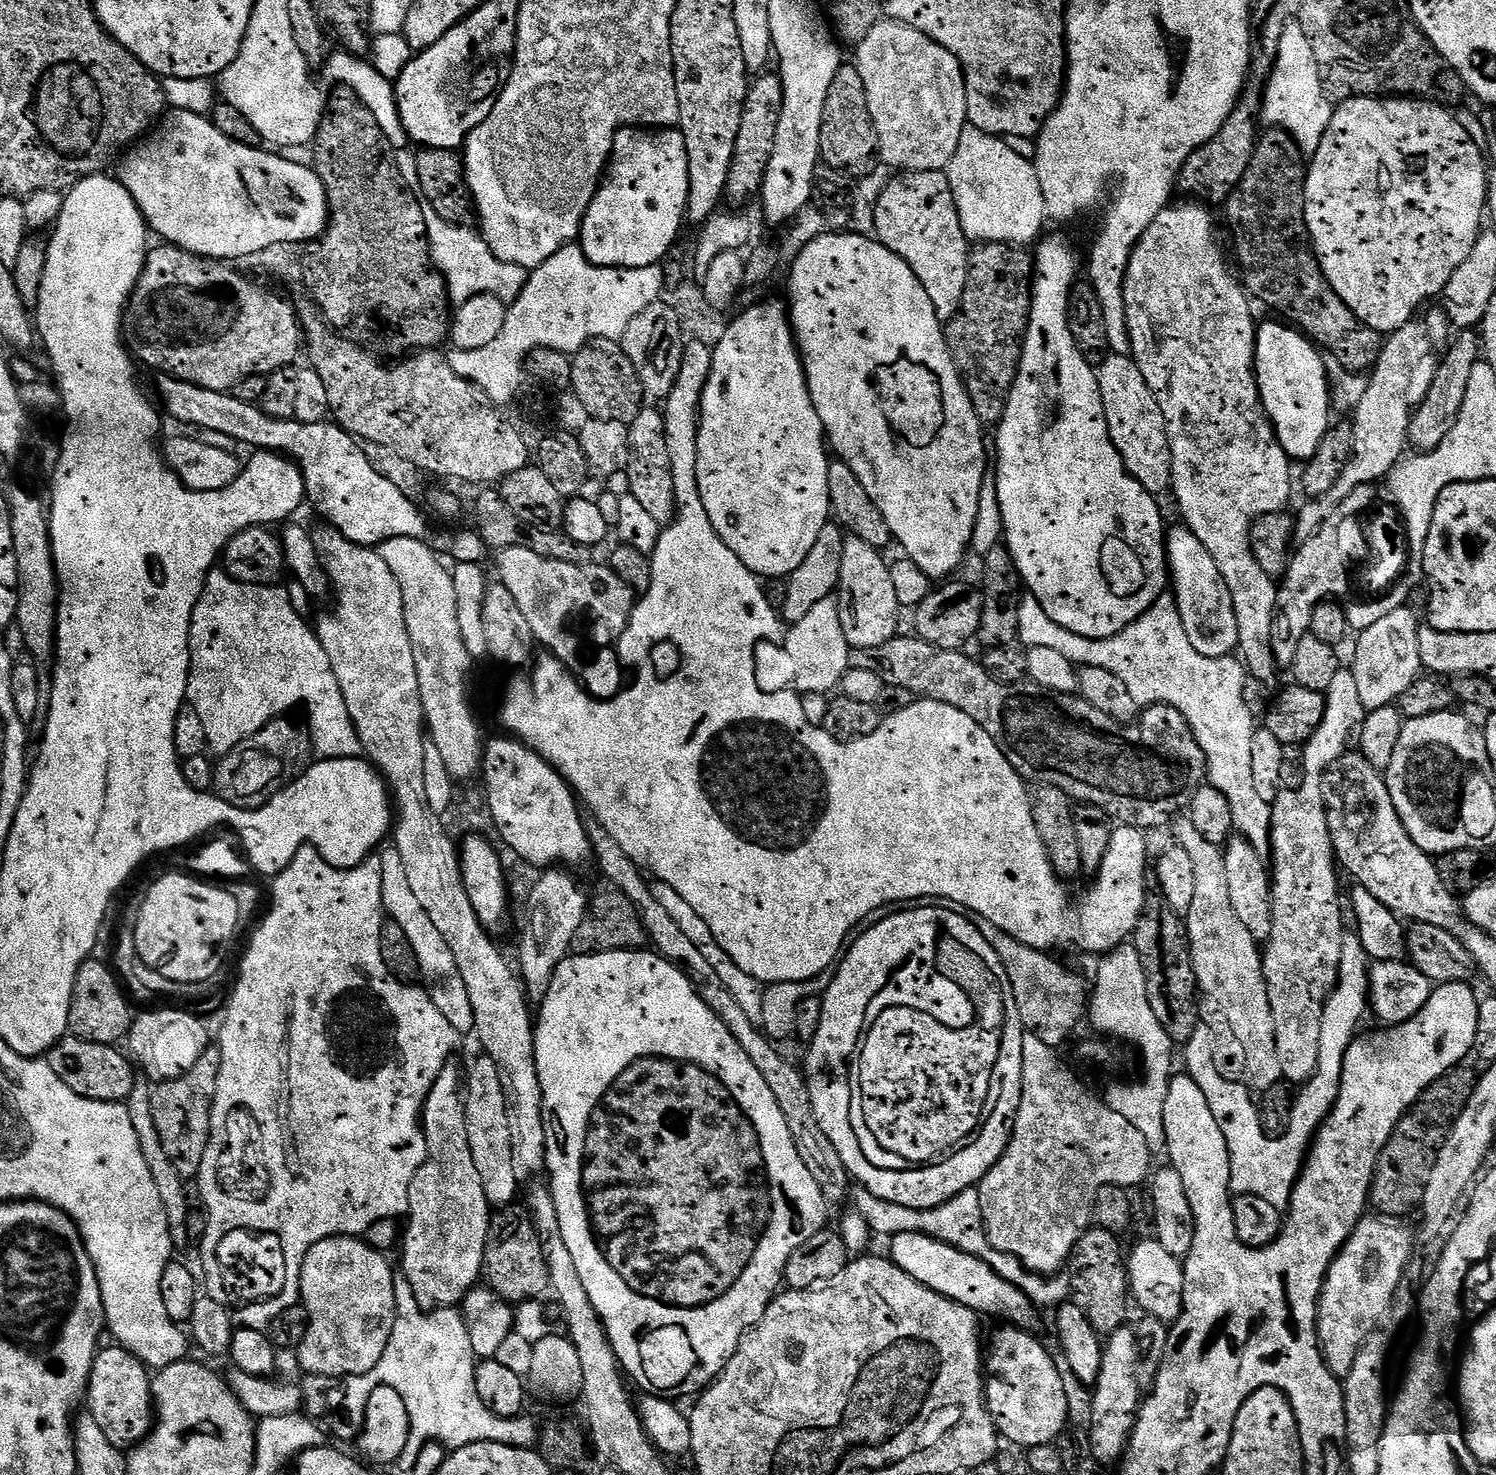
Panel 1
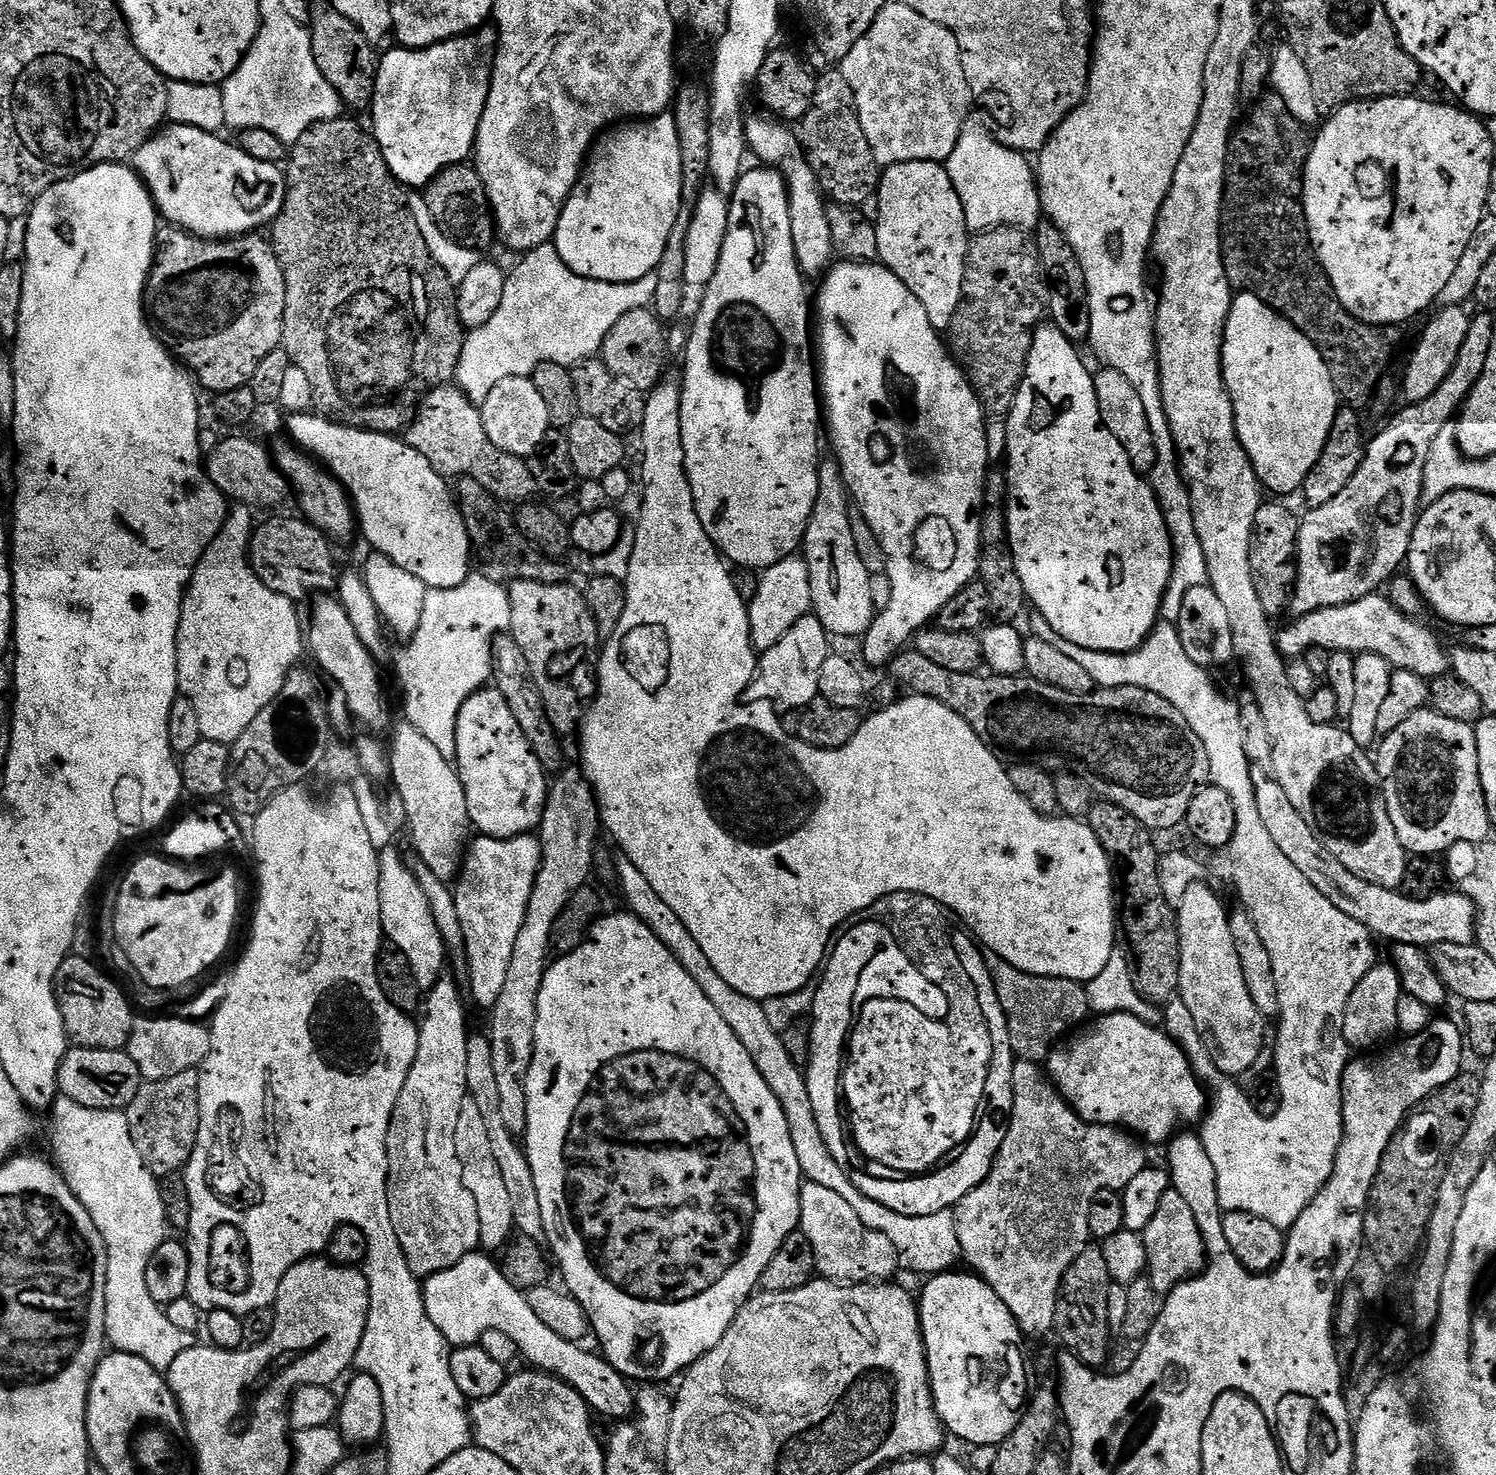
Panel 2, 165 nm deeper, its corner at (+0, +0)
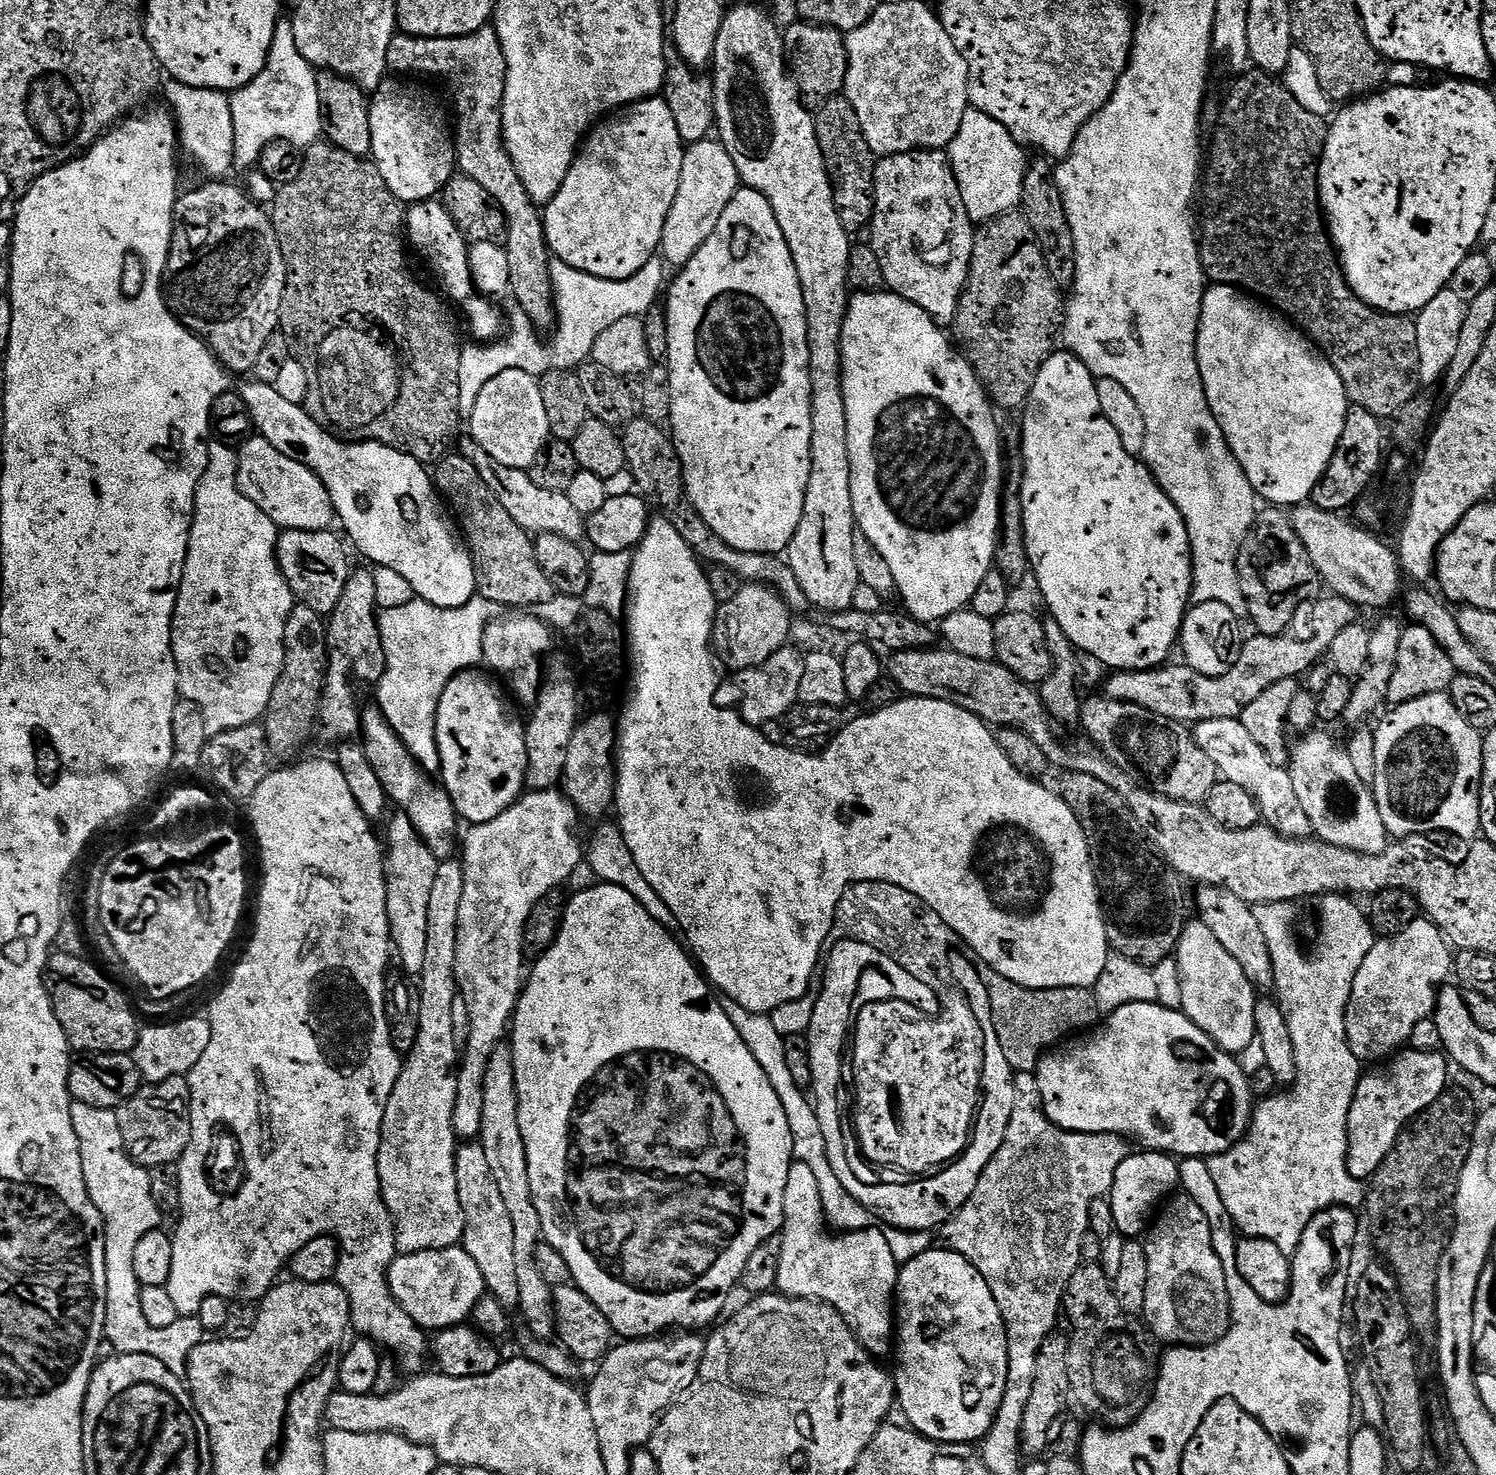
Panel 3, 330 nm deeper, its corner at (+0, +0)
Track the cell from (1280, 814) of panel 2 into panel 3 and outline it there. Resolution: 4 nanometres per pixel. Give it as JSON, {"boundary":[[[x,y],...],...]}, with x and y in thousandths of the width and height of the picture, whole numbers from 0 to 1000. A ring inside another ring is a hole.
{"boundary":[[[809,487],[801,490],[797,493],[797,499],[801,507],[805,508],[807,513],[811,517],[816,527],[830,533],[840,542],[844,558],[852,562],[856,567],[864,569],[874,569],[878,565],[861,522],[846,514],[846,510],[834,497],[829,488]]]}

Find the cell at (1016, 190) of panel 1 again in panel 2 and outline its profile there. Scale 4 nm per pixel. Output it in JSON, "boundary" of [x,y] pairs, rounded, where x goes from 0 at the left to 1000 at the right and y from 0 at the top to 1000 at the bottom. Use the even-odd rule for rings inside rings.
{"boundary":[[[648,81],[644,85],[643,91],[640,94],[640,99],[638,99],[638,104],[632,109],[635,118],[635,123],[643,137],[643,142],[646,145],[648,158],[654,159],[664,155],[673,155],[674,153],[684,153],[690,156],[696,151],[697,142],[695,140],[695,129],[693,126],[691,112],[687,112],[688,106],[683,103],[678,103],[669,98],[662,89],[660,89],[652,82]]]}

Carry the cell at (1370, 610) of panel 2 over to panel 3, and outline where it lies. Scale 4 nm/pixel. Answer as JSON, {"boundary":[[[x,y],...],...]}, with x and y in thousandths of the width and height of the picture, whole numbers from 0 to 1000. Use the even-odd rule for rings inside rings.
{"boundary":[[[890,403],[883,403],[882,405],[870,408],[868,411],[868,416],[862,419],[862,424],[857,427],[857,430],[854,431],[843,431],[837,430],[834,435],[829,437],[828,449],[820,454],[820,457],[816,458],[807,458],[801,457],[801,454],[794,452],[793,449],[781,449],[775,453],[767,453],[765,456],[749,456],[744,455],[741,461],[741,464],[737,466],[737,471],[741,472],[747,476],[755,476],[758,479],[766,479],[766,481],[771,481],[771,484],[777,484],[777,487],[787,488],[789,491],[799,492],[801,490],[807,489],[809,487],[826,487],[844,471],[844,468],[849,468],[852,462],[858,461],[865,461],[871,459],[881,448],[887,443],[888,439],[900,427],[900,424],[907,422],[907,410],[903,409],[902,407],[898,407],[896,404]]]}

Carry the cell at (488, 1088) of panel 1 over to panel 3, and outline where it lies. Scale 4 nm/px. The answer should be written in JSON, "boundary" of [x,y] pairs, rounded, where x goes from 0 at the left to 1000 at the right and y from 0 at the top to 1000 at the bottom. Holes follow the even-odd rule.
{"boundary":[[[310,774],[305,778],[305,798],[306,812],[311,823],[309,845],[317,853],[317,856],[320,856],[324,874],[334,881],[338,887],[344,887],[346,885],[346,858],[344,856],[344,831],[336,815],[336,809],[330,800],[330,793],[328,792],[325,780],[320,774]]]}

